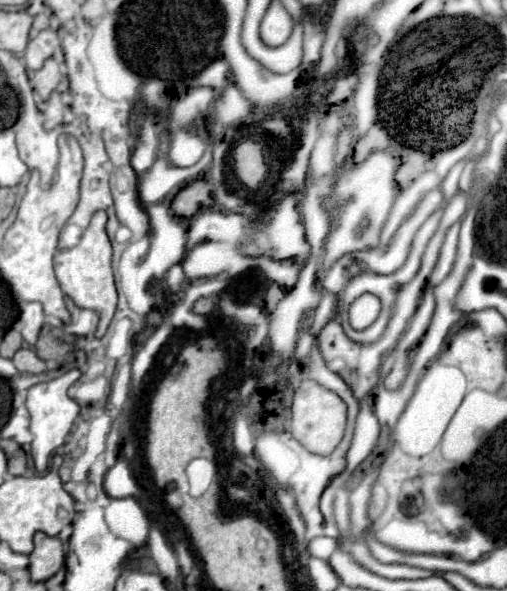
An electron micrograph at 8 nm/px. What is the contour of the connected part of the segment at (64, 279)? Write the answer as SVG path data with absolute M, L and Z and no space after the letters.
M97 211L89 223L89 227L85 229L79 245L75 245L73 249L65 249L59 251L55 255L55 275L57 281L63 289L65 295L69 295L77 307L85 307L85 309L93 309L101 315L101 323L97 327L97 337L103 337L107 331L109 321L113 319L115 313L115 305L117 305L117 291L115 291L115 281L113 281L113 269L111 269L111 243L105 231L105 223L107 223L107 213L105 211Z

